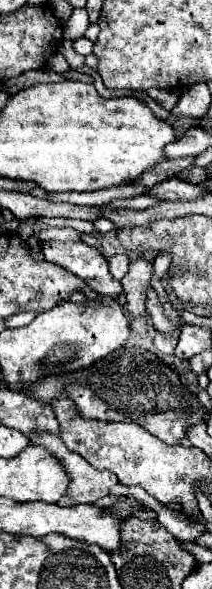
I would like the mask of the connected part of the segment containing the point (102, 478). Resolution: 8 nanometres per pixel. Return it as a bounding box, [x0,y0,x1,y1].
[27,433,117,507]

